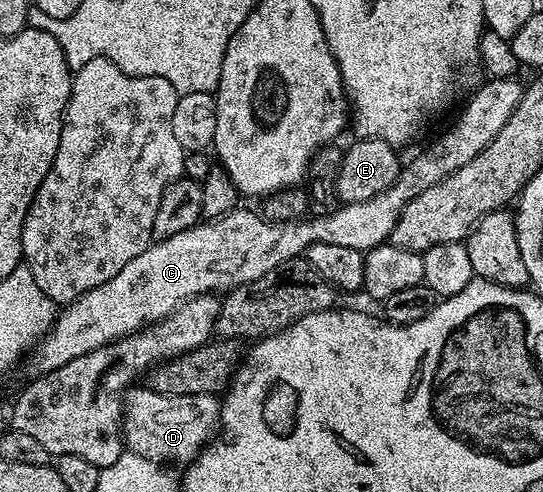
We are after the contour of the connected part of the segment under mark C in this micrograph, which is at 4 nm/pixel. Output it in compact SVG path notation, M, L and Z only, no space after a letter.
M517 77L507 79L488 78L473 93L473 98L465 105L461 118L453 125L453 134L442 143L438 149L429 149L421 153L413 162L406 164L401 174L395 179L387 191L375 195L375 199L367 199L363 203L338 204L335 211L324 215L313 215L308 219L299 221L270 221L260 212L252 213L249 209L238 207L232 209L227 215L202 220L193 225L187 231L179 231L179 235L171 235L165 241L154 240L119 275L107 279L107 283L99 283L99 287L91 287L82 297L76 297L70 305L64 306L53 320L53 326L48 333L33 346L31 352L24 358L26 378L42 377L59 367L63 363L71 363L71 359L79 359L79 355L87 355L87 351L95 351L104 345L110 345L121 337L130 337L146 325L151 325L163 320L173 312L177 306L192 297L204 297L206 295L221 295L237 285L246 285L255 279L259 279L264 273L272 269L280 269L282 265L292 262L298 255L304 254L308 245L319 243L331 243L335 247L351 247L355 251L364 254L376 245L384 245L393 236L393 228L407 203L415 199L415 195L423 195L427 187L435 187L443 178L451 176L459 167L471 163L499 131L503 131L507 119L511 119L511 111L519 107L519 101L523 92L523 85Z

